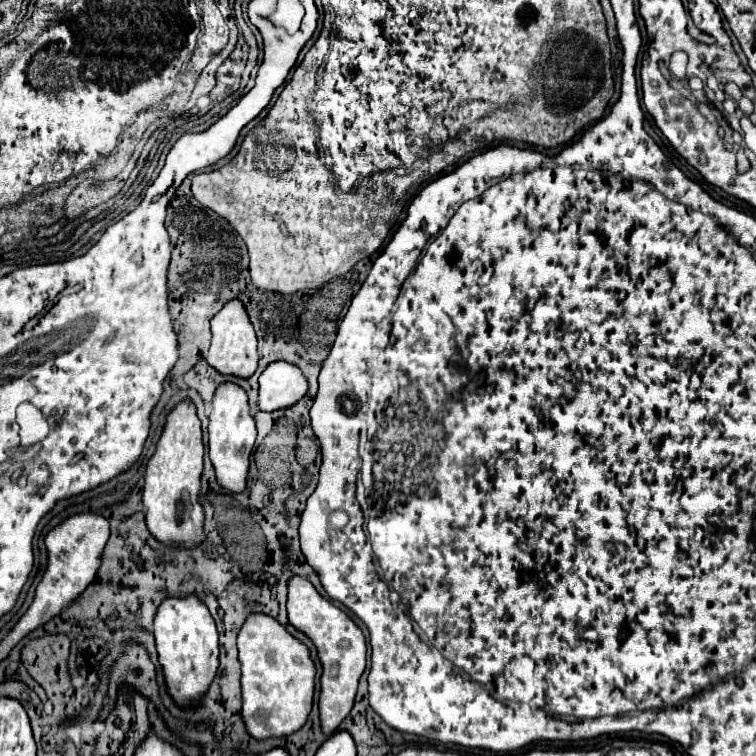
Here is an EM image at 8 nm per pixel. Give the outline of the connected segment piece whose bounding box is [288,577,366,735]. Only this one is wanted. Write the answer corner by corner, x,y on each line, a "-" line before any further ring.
292,577
288,587
288,621
294,629
302,631
316,647
318,659
322,665
320,675
320,727
324,735
332,735
340,723
348,717
358,679
366,669
366,639
362,629
338,607
334,607
328,599
318,595
314,585
304,577

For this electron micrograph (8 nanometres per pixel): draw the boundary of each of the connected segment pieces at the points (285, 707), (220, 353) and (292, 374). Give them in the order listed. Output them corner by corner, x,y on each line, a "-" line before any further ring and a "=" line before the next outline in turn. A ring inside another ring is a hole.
254,613
238,633
242,663
242,721
250,737
262,741
296,733
308,719
314,697
316,667
310,651
294,639
274,617
=
240,301
226,303
212,319
212,347
206,357
208,365
212,365
222,375
248,379
258,369
258,351
256,351
256,335
252,323
246,315
246,309
=
274,361
260,375
260,409
262,411
278,411
296,405
308,393
308,381
304,373
288,363

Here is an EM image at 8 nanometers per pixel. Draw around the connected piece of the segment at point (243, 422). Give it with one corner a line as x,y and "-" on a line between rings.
224,383
216,391
216,397
212,401
210,409
210,445
208,455
216,471
216,481
226,493
242,493
246,489
248,479
248,467
250,467
250,453
256,441
256,427
254,419
250,417
248,407
248,395
244,389
240,389
234,383

